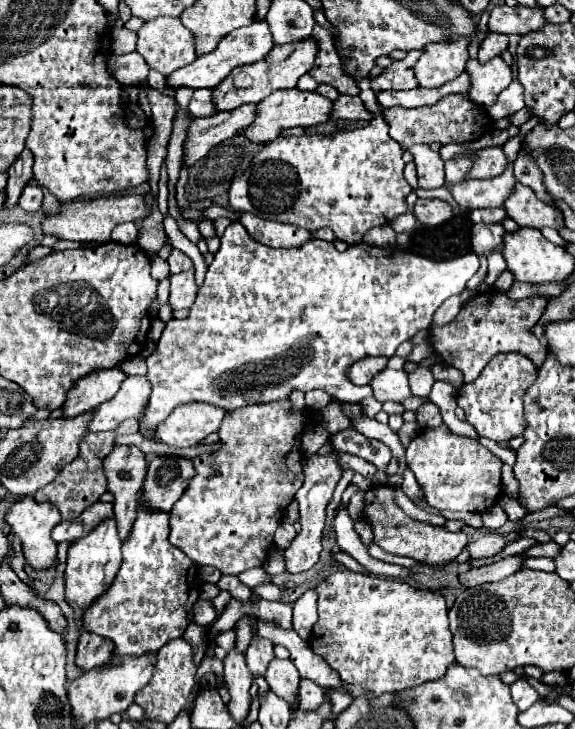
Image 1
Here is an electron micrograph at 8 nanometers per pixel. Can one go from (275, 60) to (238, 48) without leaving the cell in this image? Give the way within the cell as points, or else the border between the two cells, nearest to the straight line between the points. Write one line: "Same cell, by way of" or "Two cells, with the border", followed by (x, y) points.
Two cells, with the border (213, 89), (235, 68), (263, 60), (273, 49), (274, 45)

